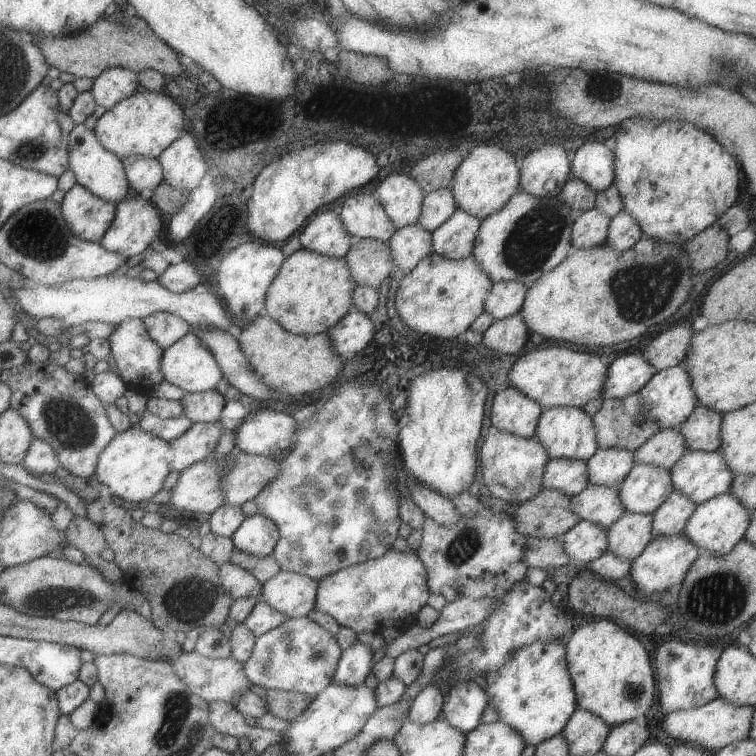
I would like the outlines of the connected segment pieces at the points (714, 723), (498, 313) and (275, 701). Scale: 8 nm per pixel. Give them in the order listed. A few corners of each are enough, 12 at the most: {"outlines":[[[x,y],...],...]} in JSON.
{"outlines":[[[717,697],[666,714],[678,742],[713,755],[749,738],[755,707]],[[495,282],[483,302],[496,321],[520,312],[528,288]],[[267,689],[268,712],[293,721],[315,696]]]}

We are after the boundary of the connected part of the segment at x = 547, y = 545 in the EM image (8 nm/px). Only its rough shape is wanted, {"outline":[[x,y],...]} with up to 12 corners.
{"outline":[[560,538],[533,540],[525,554],[529,567],[567,565]]}

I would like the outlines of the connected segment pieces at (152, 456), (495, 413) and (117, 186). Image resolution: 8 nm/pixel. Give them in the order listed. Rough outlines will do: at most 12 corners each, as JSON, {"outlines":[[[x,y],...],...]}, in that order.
{"outlines":[[[133,426],[100,453],[95,476],[117,498],[150,500],[169,442]],[[507,383],[491,424],[532,438],[543,406]],[[84,123],[69,134],[78,184],[116,206],[130,198],[122,159]]]}

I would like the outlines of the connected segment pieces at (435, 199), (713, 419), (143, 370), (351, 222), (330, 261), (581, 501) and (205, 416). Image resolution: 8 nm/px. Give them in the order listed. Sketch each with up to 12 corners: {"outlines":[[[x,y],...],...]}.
{"outlines":[[[450,189],[427,193],[418,223],[428,232],[456,212]],[[697,405],[679,430],[690,451],[718,451],[723,414]],[[143,319],[108,340],[122,380],[147,398],[161,383],[163,348]],[[374,195],[348,196],[339,217],[359,239],[397,231]],[[302,248],[268,289],[292,334],[326,333],[353,309],[345,257]],[[618,488],[571,497],[573,513],[608,530],[625,513]],[[218,389],[186,393],[184,415],[193,423],[220,421],[226,400]]]}

